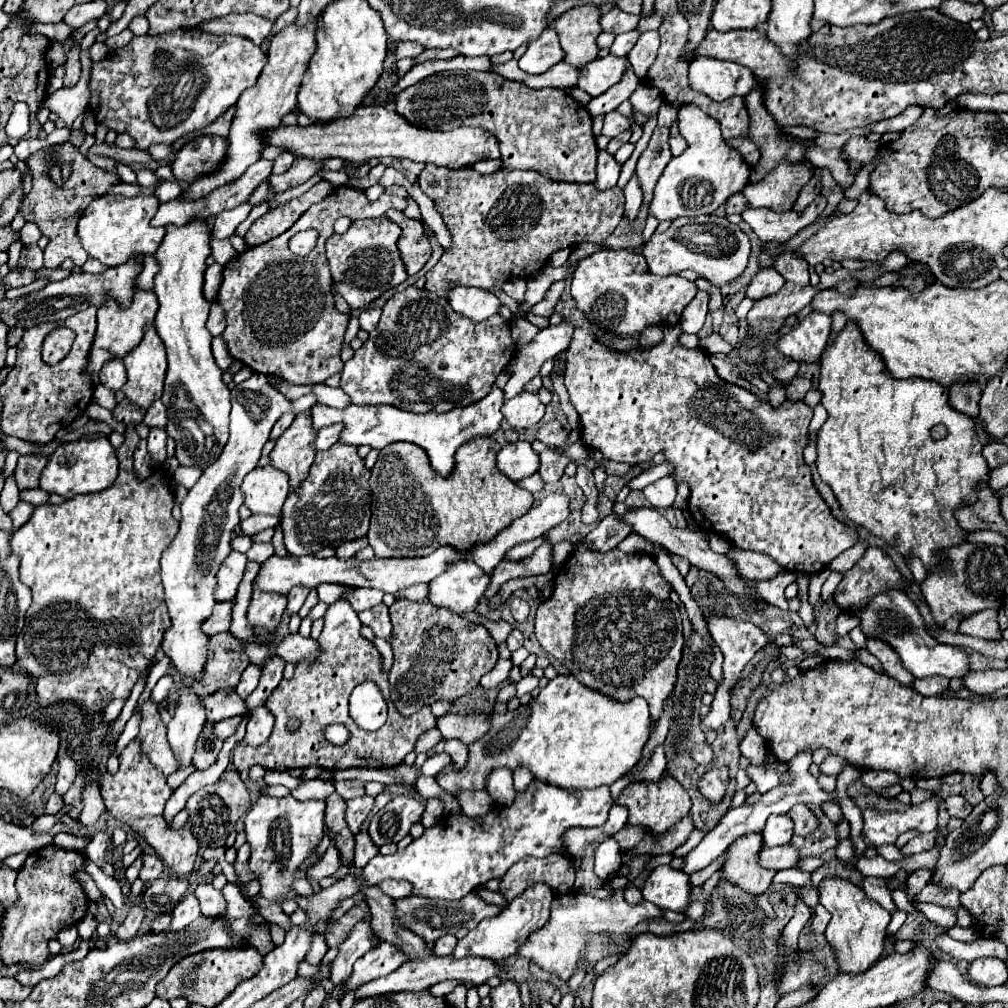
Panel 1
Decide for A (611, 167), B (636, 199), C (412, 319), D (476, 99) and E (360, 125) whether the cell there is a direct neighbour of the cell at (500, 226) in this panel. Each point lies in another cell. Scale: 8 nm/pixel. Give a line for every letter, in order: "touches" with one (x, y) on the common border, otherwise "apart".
A: touches (604, 189)
B: touches (624, 203)
C: touches (434, 293)
D: touches (548, 176)
E: touches (448, 168)

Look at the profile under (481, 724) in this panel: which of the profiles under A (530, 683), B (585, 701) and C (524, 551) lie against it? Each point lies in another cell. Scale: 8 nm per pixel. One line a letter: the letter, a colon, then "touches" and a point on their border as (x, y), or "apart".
A: apart
B: touches (489, 728)
C: apart

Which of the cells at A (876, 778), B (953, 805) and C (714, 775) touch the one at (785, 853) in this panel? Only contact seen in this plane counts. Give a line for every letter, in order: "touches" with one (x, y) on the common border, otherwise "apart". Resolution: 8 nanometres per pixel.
A: apart
B: apart
C: apart

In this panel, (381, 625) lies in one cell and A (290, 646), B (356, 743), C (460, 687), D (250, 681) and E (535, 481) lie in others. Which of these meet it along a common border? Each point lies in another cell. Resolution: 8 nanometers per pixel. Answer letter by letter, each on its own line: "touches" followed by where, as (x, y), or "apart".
A: apart
B: touches (359, 619)
C: touches (391, 623)
D: apart
E: apart

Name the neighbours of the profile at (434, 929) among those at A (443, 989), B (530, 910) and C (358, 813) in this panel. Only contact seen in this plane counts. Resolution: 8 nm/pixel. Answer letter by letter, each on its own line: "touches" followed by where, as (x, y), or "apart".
A: apart
B: touches (486, 918)
C: apart

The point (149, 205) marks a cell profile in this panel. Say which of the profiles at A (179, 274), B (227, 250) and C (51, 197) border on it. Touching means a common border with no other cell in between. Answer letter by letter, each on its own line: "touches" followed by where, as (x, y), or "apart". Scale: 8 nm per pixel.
A: touches (161, 242)
B: apart
C: touches (77, 224)

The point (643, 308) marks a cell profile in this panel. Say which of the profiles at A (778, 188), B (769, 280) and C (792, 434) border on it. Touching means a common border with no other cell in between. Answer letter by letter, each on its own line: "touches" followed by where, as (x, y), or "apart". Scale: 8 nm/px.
A: apart
B: apart
C: touches (670, 325)

